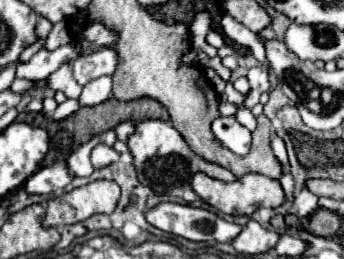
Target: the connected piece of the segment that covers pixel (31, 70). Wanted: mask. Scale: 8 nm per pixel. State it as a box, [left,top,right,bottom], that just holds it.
[16,43,78,81]

